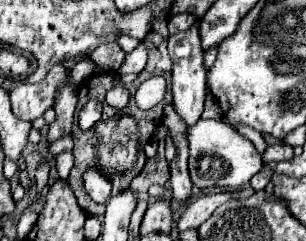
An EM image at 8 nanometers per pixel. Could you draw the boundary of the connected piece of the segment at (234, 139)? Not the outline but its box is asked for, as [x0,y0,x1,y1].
[188,120,262,188]

